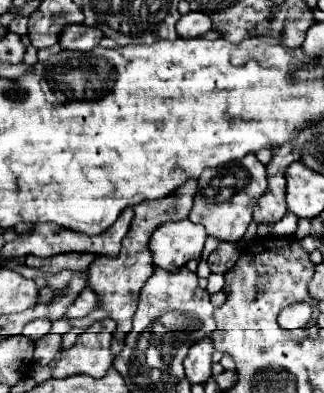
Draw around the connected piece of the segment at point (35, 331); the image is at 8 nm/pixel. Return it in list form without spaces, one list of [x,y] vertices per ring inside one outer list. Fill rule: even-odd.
[[[35,318],[35,320],[31,320],[25,326],[23,336],[31,338],[31,340],[37,340],[39,336],[45,336],[47,332],[51,332],[51,320],[47,320],[47,318]]]

